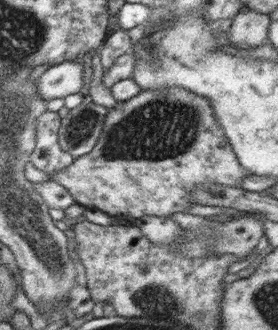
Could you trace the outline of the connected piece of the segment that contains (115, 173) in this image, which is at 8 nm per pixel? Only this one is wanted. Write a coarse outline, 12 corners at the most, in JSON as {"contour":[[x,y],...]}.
{"contour":[[139,90],[48,173],[75,203],[167,217],[241,187],[208,99]]}

